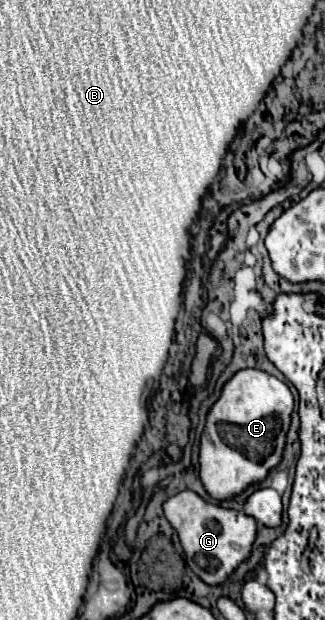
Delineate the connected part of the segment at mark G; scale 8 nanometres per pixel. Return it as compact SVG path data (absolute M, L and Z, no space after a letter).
M183 490L171 496L163 504L163 510L171 526L179 532L187 566L205 584L209 586L225 584L231 578L231 574L237 570L237 566L251 556L251 546L257 534L257 522L251 516L243 512L235 512L231 508L209 504L191 490Z

